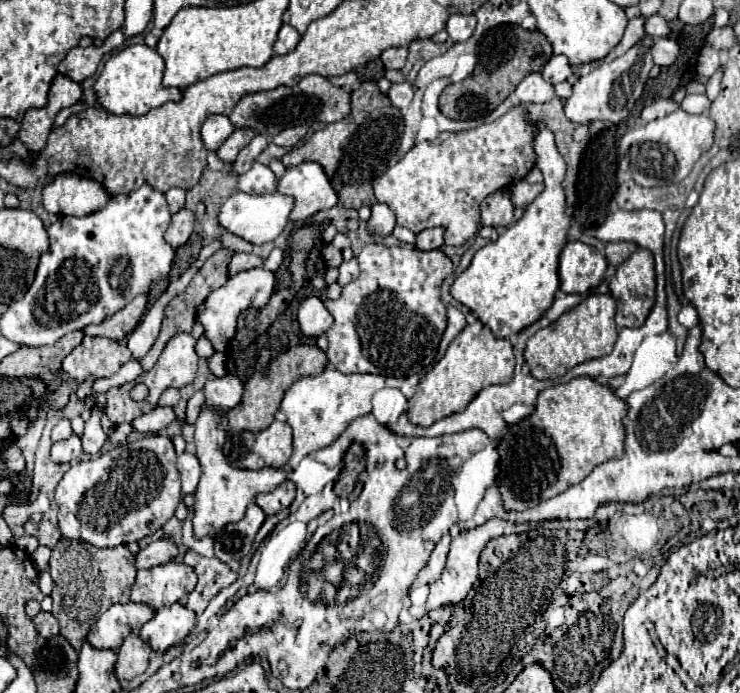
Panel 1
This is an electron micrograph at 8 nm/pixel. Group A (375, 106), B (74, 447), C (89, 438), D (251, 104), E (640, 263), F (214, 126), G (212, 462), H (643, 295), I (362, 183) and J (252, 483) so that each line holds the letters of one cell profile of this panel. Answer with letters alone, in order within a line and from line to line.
A I
B
C
D
E H
F
G J

